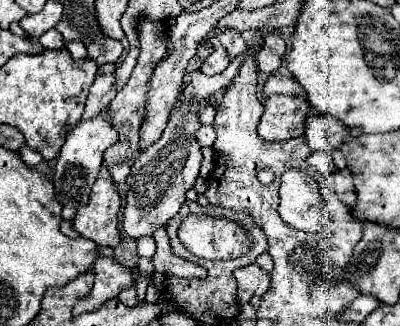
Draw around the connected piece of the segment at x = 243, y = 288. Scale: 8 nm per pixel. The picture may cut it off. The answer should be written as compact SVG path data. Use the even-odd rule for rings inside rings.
M251 263L247 267L235 269L233 271L235 279L237 279L237 299L239 305L245 305L251 301L251 297L263 297L263 293L267 293L269 289L269 273L263 271L257 263Z

